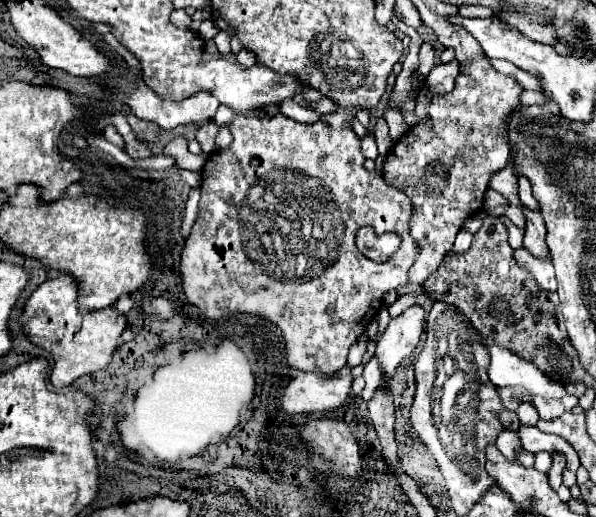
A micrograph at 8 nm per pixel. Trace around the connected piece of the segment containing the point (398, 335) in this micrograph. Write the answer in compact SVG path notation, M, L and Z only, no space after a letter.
M410 306L404 314L390 320L386 330L380 334L380 338L376 340L374 356L386 382L384 388L388 388L396 366L414 352L422 332L424 332L424 308Z

